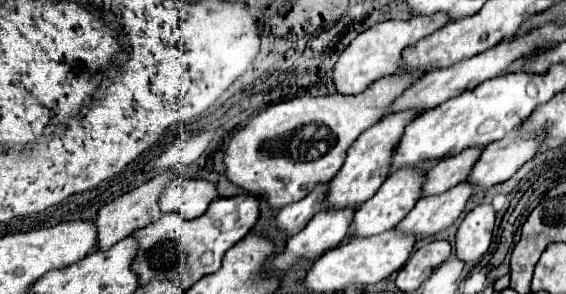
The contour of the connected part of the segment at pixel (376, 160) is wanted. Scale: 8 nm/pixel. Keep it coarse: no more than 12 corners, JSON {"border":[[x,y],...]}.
{"border":[[413,111],[383,117],[349,147],[325,207],[359,207],[389,175]]}

